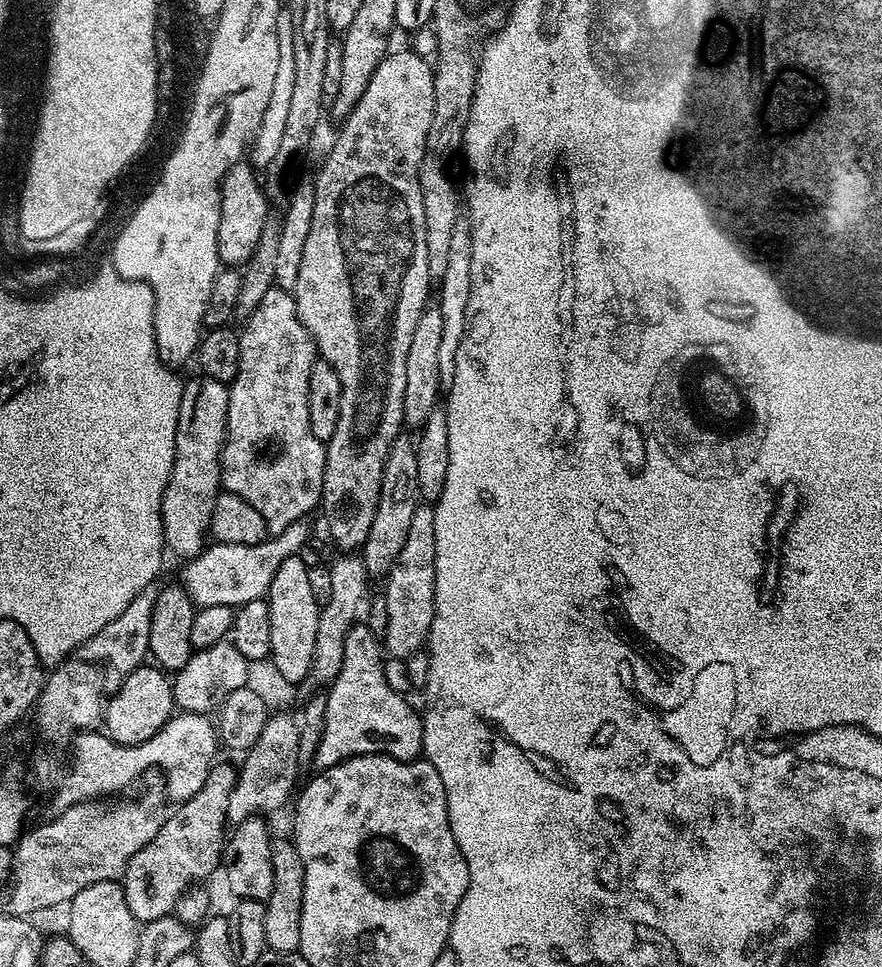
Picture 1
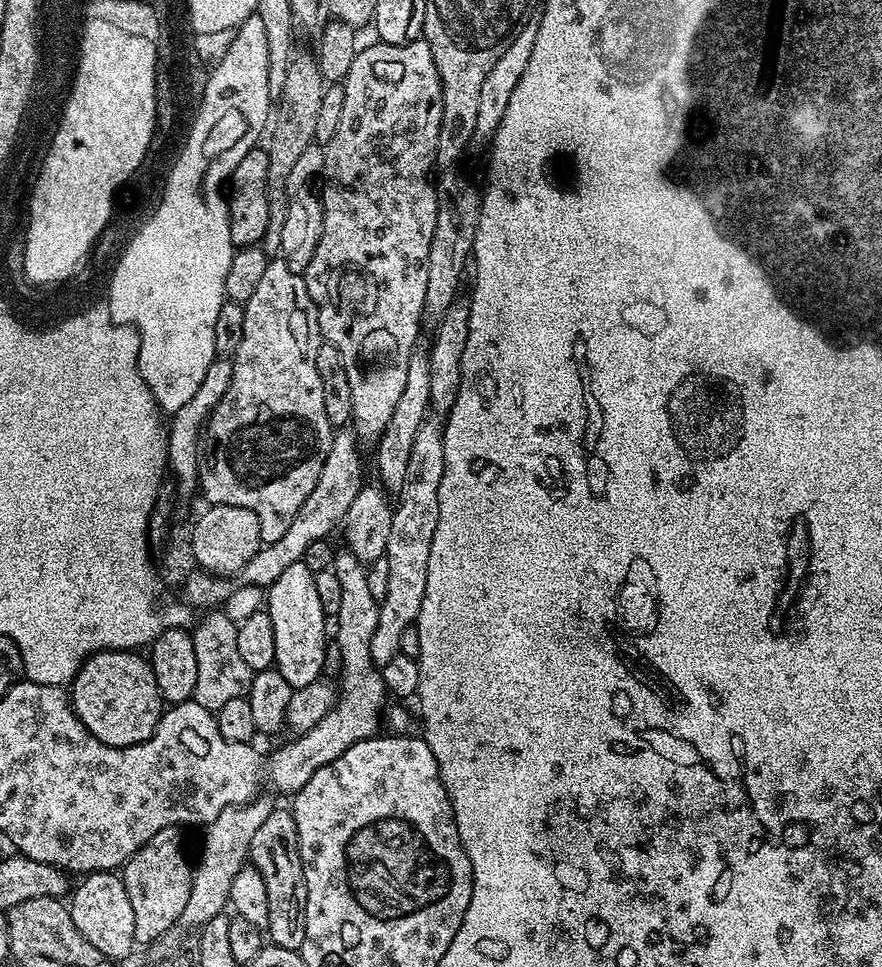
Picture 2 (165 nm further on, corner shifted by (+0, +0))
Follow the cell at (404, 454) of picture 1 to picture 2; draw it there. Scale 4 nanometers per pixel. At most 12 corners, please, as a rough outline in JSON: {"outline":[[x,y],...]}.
{"outline":[[413,351],[406,386],[375,441],[385,492],[399,494],[414,434],[430,410],[427,351]]}

